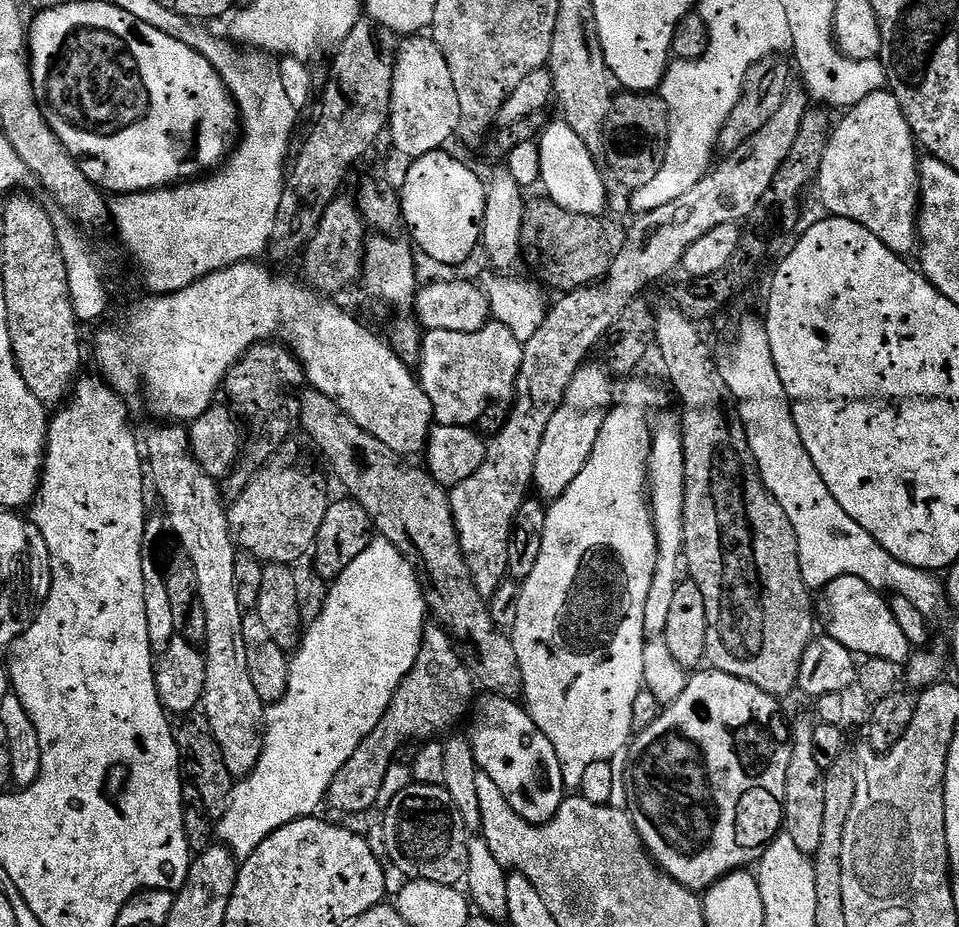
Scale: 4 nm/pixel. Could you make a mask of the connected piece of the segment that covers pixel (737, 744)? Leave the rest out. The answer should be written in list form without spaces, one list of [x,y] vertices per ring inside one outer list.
[[[700,670],[689,675],[686,690],[682,690],[682,698],[667,705],[656,721],[646,730],[635,733],[628,756],[628,804],[627,811],[632,817],[634,826],[647,846],[648,852],[660,869],[670,878],[674,878],[682,886],[686,886],[697,894],[712,887],[717,880],[729,876],[731,872],[747,869],[755,865],[761,858],[761,849],[769,845],[782,832],[784,826],[784,799],[786,798],[786,770],[790,770],[790,739],[789,721],[784,721],[780,713],[781,701],[775,696],[766,694],[766,690],[758,690],[750,682],[742,678],[734,678],[730,674],[722,674],[711,670]]]

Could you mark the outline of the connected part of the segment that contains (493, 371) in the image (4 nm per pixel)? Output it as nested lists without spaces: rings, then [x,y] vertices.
[[[490,322],[482,330],[473,332],[455,332],[454,330],[425,331],[420,345],[420,362],[418,379],[424,387],[426,398],[430,398],[432,415],[436,424],[446,426],[475,425],[482,410],[486,410],[490,402],[508,402],[515,397],[518,374],[524,357],[524,345],[506,326],[498,322]]]

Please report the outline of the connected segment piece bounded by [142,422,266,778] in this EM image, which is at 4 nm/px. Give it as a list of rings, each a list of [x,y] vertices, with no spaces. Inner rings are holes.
[[[168,422],[164,428],[156,428],[148,437],[143,437],[142,448],[146,453],[146,472],[150,484],[156,487],[160,500],[164,503],[164,512],[168,515],[168,524],[174,535],[180,539],[179,547],[194,562],[194,574],[198,574],[200,587],[200,608],[206,610],[206,638],[202,648],[206,666],[202,715],[210,722],[212,736],[218,744],[222,762],[234,778],[247,778],[264,749],[264,710],[258,690],[254,690],[254,681],[250,679],[250,666],[246,666],[246,644],[242,638],[242,622],[245,613],[238,602],[238,593],[234,590],[234,562],[238,549],[232,538],[232,527],[228,525],[228,513],[222,499],[222,488],[213,477],[202,470],[200,463],[188,451],[188,428],[176,422]]]

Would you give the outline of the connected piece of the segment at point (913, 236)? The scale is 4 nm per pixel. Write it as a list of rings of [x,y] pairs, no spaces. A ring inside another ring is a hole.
[[[881,90],[841,116],[828,137],[818,177],[825,213],[866,226],[891,252],[911,257],[918,248],[920,170],[918,145],[900,104],[891,92]]]

